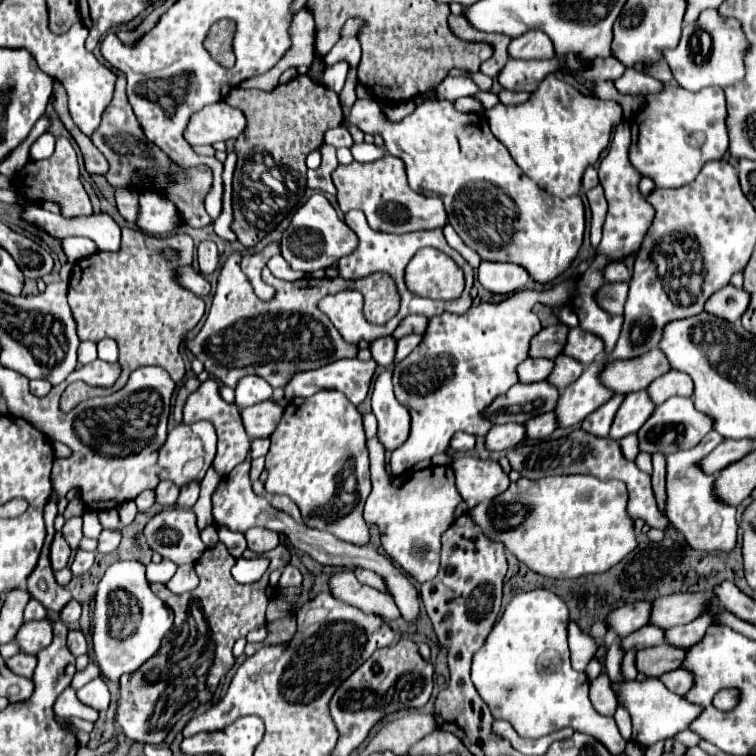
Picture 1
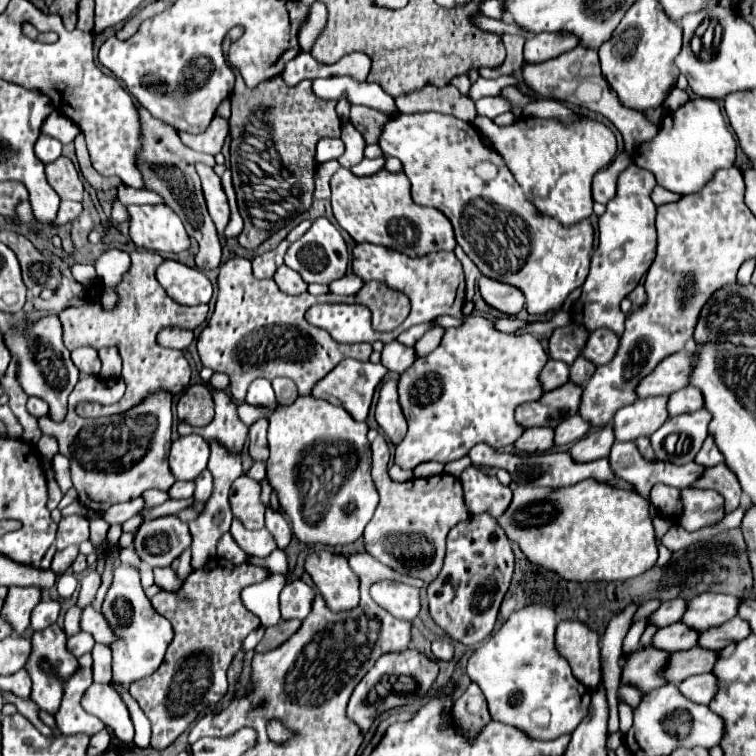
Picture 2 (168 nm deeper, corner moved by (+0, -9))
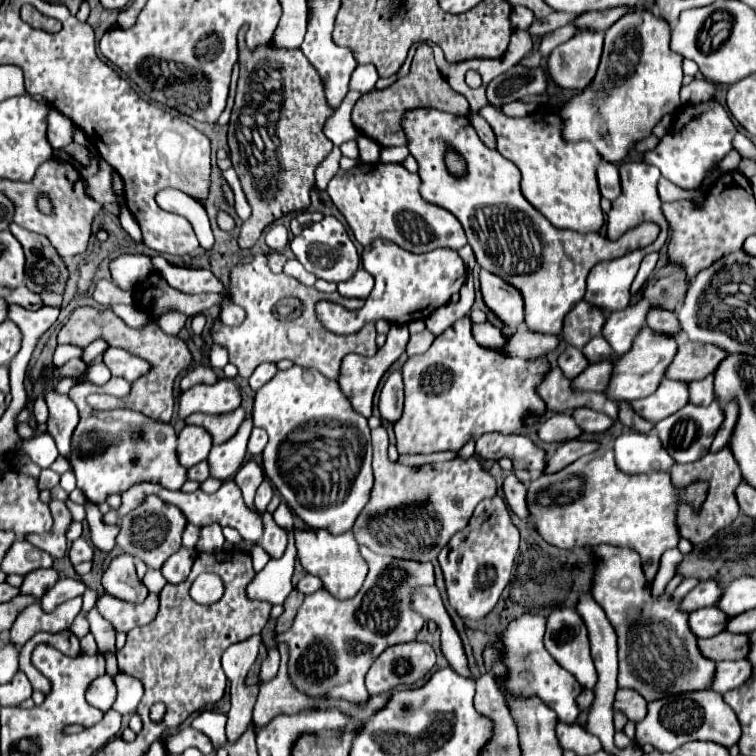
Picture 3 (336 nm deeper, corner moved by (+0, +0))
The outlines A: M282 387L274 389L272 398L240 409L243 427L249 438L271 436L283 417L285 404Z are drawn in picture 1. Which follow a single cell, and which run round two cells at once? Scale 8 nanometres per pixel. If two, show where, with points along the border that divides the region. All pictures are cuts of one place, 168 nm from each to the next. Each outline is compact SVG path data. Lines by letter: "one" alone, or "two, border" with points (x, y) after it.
A: one

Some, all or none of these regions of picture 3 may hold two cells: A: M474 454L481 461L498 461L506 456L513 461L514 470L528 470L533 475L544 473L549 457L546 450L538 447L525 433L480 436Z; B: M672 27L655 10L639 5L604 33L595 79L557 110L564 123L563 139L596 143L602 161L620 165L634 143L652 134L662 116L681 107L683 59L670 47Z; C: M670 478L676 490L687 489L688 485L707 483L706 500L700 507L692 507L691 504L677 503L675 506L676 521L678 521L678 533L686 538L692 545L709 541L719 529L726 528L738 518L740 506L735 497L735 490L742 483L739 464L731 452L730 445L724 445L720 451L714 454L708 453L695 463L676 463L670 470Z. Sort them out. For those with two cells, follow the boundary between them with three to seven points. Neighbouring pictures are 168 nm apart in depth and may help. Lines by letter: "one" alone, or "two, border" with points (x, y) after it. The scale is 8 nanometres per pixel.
A: one
B: one
C: one

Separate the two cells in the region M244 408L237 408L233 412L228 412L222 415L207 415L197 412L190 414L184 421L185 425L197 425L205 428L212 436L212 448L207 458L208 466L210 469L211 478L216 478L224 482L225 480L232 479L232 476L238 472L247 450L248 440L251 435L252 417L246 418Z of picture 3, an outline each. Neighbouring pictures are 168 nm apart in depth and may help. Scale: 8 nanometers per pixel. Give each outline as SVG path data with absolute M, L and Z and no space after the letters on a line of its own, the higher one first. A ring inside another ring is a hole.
M237 408L233 412L222 415L207 415L197 412L190 414L184 421L185 425L197 425L205 428L212 436L212 445L218 446L231 440L239 427L246 420L244 408Z
M250 416L246 418L231 440L218 446L212 445L206 460L211 478L224 482L232 479L232 476L238 472L248 452L247 445L252 428L254 428L254 424L252 424L252 417Z

